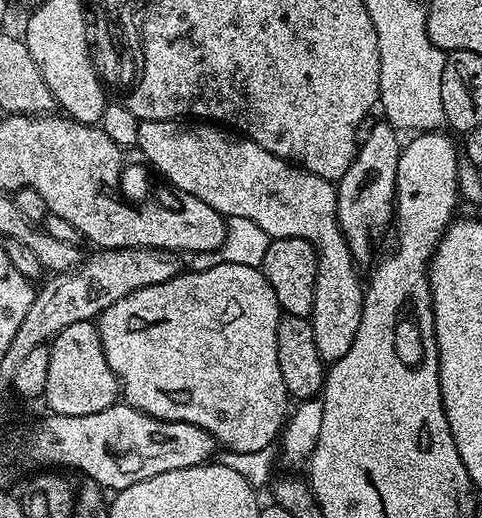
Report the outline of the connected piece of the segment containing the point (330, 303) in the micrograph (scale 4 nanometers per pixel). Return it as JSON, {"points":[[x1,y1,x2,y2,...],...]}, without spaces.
{"points":[[143,119,138,124,137,150,142,151,142,159,154,171,158,170,171,183,167,183,171,188,177,189,182,195,191,195,204,201,204,205,212,205,212,209,225,215,227,220,248,217,248,221,256,221,256,225,260,225,270,239,300,237,313,243,318,252,318,289,314,292,309,320,316,337,316,349,327,365,340,361,340,357,352,349,356,329,360,329,364,279,358,276,359,264,355,263,354,254,350,252,348,241,338,223,338,192,331,180,316,177,316,173,268,153,268,149,256,145,251,139,206,121]]}

